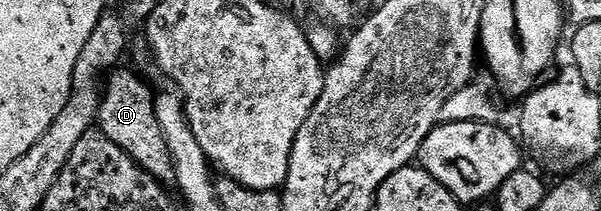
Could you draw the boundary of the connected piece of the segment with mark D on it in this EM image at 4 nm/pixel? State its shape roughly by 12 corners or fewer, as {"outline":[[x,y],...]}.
{"outline":[[134,73],[103,85],[99,131],[175,185],[154,92]]}

